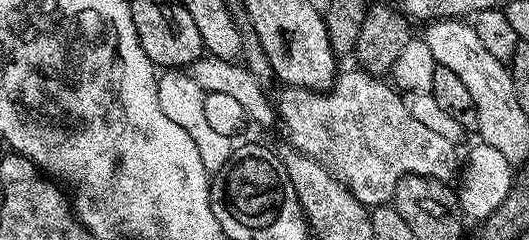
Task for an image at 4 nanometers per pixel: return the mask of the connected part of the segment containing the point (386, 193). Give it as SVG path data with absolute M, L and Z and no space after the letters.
M353 68L354 70L348 70L344 73L342 71L335 77L333 85L330 86L330 89L327 91L314 91L299 86L286 86L282 88L282 92L278 98L276 98L276 112L278 110L284 126L288 132L289 143L293 146L294 149L301 151L302 154L308 155L310 158L316 159L318 162L321 162L323 166L327 166L330 169L330 173L340 182L344 183L346 187L352 192L354 196L362 205L369 207L376 207L380 205L387 205L395 194L396 184L399 183L399 180L406 178L410 174L414 175L428 175L432 179L440 179L442 181L449 181L452 172L457 171L457 168L460 164L460 156L458 158L456 154L455 143L448 139L444 138L441 134L436 134L435 131L429 129L420 121L412 118L409 114L403 95L391 84L384 83L383 79L373 76L366 71L360 68Z

